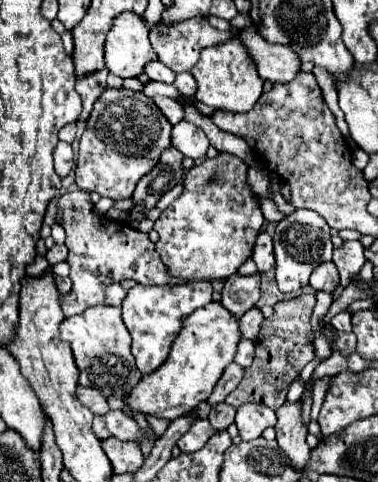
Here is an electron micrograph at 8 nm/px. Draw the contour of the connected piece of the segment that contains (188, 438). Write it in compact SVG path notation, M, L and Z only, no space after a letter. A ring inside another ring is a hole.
M198 419L192 429L178 441L178 447L182 453L194 453L198 449L202 449L206 445L206 441L214 435L216 431L212 429L212 425L204 419Z

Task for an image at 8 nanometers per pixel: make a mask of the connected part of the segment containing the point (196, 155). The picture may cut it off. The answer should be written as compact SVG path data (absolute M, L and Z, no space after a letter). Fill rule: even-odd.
M188 121L172 127L172 145L190 159L202 159L210 147L206 133Z

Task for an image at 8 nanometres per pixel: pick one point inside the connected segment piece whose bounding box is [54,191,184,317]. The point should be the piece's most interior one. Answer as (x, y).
(102, 251)

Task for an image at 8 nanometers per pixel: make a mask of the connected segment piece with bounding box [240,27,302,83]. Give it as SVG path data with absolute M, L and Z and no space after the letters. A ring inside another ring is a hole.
M246 27L242 31L240 39L248 47L250 55L254 57L254 61L258 65L258 73L264 81L290 83L298 75L302 61L290 47L264 43L262 35L258 35L258 31L254 31L254 27Z

